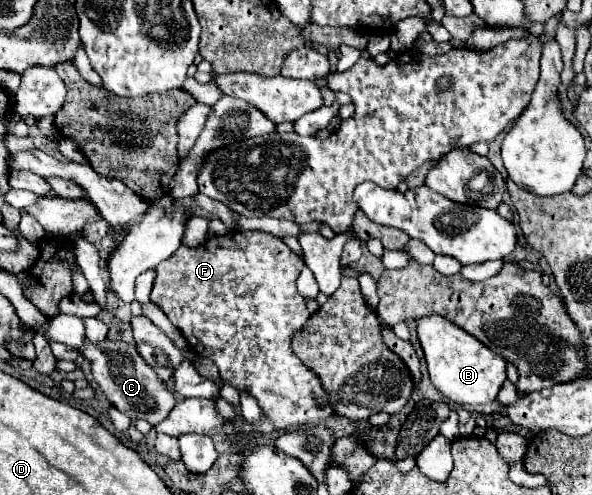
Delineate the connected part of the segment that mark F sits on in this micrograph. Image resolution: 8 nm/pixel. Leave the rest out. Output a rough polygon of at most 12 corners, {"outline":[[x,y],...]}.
{"outline":[[181,246],[151,302],[277,430],[335,416],[291,350],[303,256]]}

